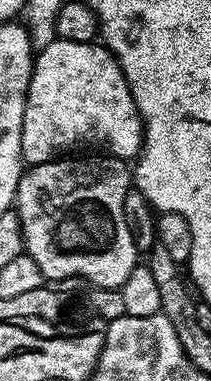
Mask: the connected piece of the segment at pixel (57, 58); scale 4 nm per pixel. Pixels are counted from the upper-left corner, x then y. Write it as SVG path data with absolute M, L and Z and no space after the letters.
M55 39L46 49L37 53L34 62L34 73L30 76L30 89L26 95L26 109L24 110L24 122L22 123L22 159L27 165L47 164L50 160L57 160L73 153L70 152L73 148L94 148L90 150L97 150L99 153L114 157L115 160L130 162L141 153L143 139L142 118L136 110L134 99L130 93L128 82L122 73L122 68L118 64L117 58L111 54L109 48L98 42L85 44L84 42L68 42L67 40Z

